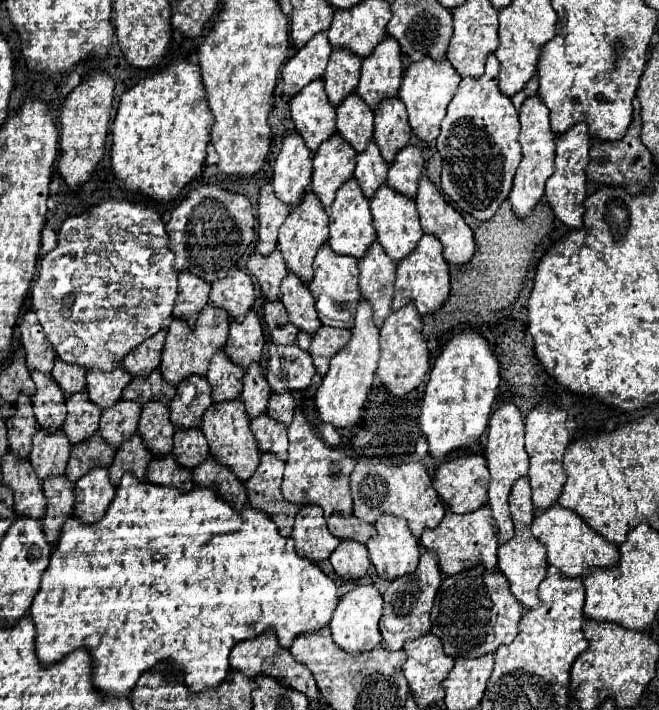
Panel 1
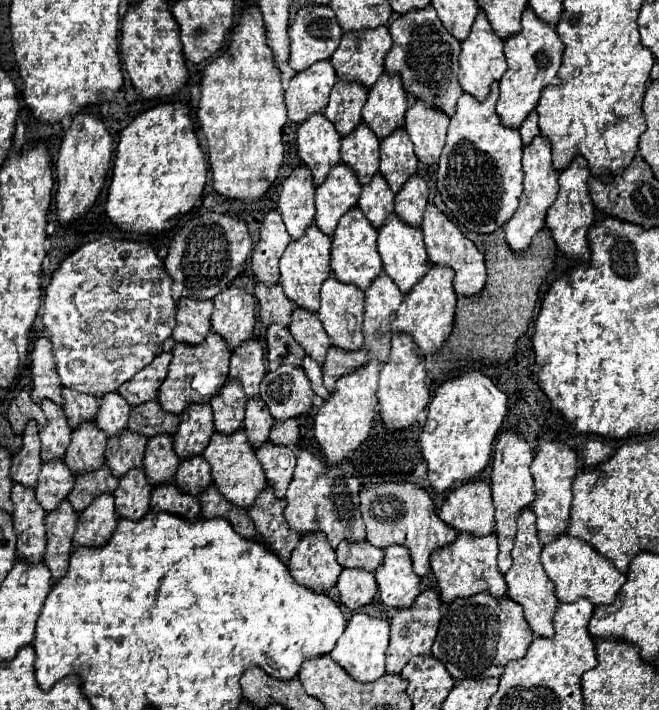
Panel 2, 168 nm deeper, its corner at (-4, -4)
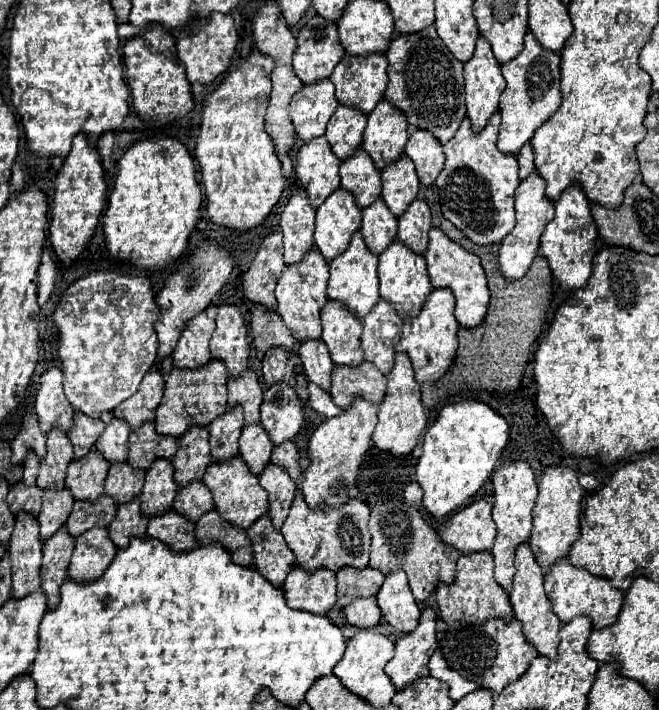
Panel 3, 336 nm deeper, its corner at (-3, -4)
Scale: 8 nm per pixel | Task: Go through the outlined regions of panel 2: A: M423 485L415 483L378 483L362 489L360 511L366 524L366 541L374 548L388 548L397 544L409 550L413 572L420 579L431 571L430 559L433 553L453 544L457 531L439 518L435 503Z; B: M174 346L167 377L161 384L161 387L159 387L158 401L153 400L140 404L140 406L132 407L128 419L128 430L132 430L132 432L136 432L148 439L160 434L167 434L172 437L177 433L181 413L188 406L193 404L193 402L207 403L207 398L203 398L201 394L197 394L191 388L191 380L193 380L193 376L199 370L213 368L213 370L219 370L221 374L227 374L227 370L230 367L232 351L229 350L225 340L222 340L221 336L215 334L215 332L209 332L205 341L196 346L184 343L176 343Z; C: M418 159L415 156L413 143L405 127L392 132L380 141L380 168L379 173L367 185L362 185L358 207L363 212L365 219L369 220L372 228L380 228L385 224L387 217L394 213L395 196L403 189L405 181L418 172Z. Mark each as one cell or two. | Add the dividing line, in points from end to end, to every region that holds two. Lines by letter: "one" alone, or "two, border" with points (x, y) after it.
A: one
B: two, border (158, 400), (158, 404), (164, 411), (179, 415)
C: two, border (379, 173), (386, 183), (396, 194)

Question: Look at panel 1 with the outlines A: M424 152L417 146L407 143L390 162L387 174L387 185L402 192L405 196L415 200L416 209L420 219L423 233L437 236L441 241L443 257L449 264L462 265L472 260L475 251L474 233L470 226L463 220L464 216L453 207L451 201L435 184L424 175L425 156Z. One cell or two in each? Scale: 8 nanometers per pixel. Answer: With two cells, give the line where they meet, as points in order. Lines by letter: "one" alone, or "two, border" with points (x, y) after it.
A: two, border (423, 175), (418, 179), (414, 199)

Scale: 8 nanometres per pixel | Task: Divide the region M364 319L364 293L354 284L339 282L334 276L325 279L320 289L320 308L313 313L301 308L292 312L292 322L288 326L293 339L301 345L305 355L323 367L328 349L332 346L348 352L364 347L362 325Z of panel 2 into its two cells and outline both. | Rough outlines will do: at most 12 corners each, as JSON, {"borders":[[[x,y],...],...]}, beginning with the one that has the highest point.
{"borders":[[[325,279],[316,312],[332,346],[364,347],[364,293]],[[295,308],[288,329],[323,367],[332,344],[316,313]]]}

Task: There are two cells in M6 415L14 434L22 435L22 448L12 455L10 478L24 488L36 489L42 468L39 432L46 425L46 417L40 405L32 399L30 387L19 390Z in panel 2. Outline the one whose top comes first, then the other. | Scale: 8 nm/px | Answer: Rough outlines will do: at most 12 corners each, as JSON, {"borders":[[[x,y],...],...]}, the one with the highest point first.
{"borders":[[[30,387],[19,390],[6,415],[15,435],[35,421],[40,431],[45,414]],[[26,424],[10,478],[36,489],[42,468],[39,432]]]}

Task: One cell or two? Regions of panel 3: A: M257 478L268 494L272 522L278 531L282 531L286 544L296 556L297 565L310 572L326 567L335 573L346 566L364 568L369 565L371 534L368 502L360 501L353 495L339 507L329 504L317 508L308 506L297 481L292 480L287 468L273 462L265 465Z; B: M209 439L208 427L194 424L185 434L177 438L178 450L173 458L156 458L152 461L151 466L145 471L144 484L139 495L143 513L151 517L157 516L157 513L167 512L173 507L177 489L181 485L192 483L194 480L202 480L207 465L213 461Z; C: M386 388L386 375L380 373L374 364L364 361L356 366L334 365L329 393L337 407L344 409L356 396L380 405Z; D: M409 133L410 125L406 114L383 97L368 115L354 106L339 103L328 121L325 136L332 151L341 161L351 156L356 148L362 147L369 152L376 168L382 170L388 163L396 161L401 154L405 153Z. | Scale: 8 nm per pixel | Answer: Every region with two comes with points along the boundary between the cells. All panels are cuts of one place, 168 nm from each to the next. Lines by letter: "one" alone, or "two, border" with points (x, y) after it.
A: two, border (297, 487), (288, 513), (280, 528), (281, 530)
B: two, border (171, 459), (170, 461), (174, 469), (173, 477), (179, 486)
C: one
D: two, border (367, 115), (360, 142), (361, 146)

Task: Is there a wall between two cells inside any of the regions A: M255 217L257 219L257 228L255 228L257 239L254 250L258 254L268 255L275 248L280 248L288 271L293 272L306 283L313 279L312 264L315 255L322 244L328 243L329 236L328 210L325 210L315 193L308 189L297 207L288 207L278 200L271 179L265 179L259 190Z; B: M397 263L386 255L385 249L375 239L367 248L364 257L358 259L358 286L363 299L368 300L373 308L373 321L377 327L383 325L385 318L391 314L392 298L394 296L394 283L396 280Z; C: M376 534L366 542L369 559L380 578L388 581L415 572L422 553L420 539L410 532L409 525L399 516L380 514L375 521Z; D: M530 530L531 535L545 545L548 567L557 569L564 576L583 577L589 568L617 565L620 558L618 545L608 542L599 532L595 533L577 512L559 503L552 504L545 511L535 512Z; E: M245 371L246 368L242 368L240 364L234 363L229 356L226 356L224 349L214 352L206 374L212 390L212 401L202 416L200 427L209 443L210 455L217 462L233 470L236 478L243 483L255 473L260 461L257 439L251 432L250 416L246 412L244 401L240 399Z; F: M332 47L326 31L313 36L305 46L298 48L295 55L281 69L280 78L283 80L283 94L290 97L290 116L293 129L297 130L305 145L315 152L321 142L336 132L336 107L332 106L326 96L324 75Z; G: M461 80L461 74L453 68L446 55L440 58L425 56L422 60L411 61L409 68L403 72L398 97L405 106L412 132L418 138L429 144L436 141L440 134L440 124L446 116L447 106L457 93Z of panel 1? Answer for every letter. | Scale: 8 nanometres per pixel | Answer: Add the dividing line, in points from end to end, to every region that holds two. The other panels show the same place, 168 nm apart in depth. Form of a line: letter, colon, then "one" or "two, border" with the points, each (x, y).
A: two, border (290, 207), (277, 230), (278, 247)
B: one
C: one
D: one
E: two, border (239, 397), (225, 400), (212, 401)
F: two, border (323, 79), (311, 79), (295, 95), (290, 97)
G: one

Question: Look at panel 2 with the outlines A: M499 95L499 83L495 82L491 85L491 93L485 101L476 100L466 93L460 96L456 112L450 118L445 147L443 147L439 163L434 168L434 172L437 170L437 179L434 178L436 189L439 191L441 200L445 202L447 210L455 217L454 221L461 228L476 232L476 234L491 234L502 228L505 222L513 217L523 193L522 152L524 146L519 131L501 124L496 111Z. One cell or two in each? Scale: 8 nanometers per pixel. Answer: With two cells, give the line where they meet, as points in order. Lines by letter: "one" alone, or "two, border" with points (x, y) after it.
A: one

